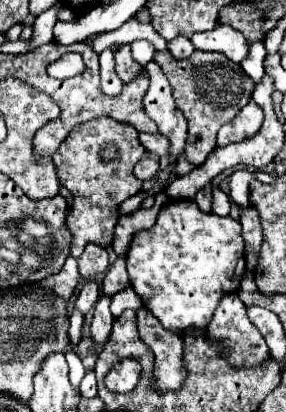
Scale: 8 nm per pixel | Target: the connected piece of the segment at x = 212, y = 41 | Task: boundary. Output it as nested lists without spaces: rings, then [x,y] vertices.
[[[221,24],[215,26],[211,32],[199,32],[197,36],[191,38],[191,42],[195,50],[221,52],[231,62],[241,62],[249,52],[249,44],[243,38],[243,34],[239,34],[231,26],[221,26]]]

